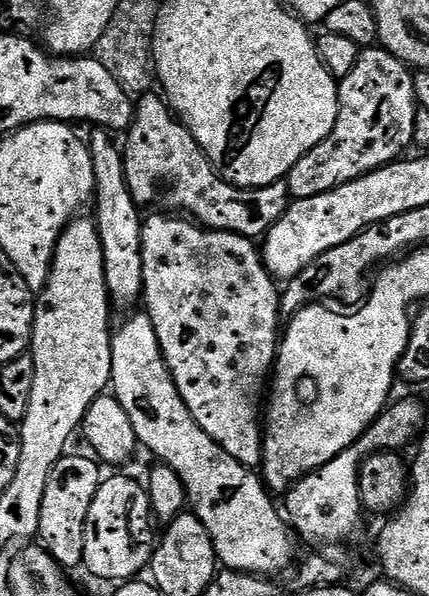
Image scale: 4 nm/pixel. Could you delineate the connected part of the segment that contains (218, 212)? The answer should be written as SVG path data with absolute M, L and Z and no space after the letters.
M145 94L139 97L136 119L126 133L126 139L128 141L122 144L126 182L130 186L130 194L134 194L134 202L141 209L187 214L205 228L215 228L217 232L237 232L249 238L263 237L288 209L287 179L261 188L235 188L220 175L195 138L174 115L163 95Z

